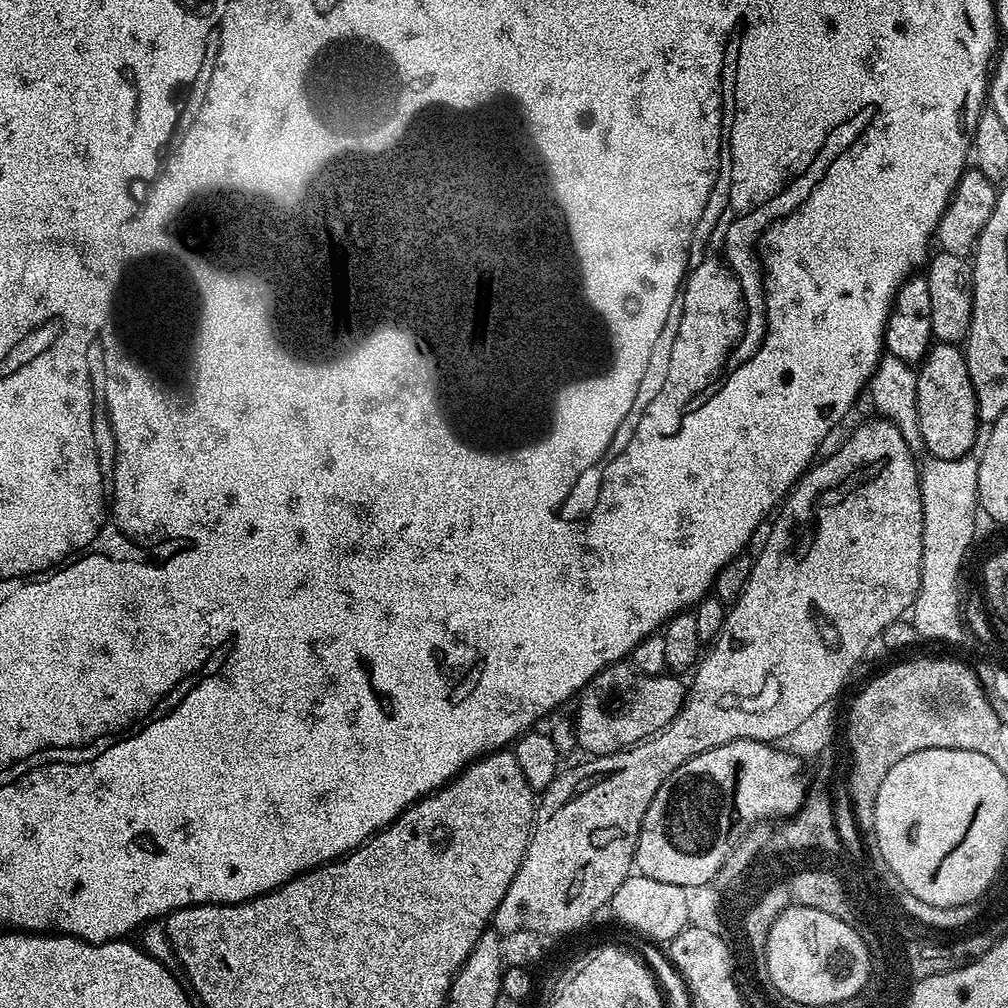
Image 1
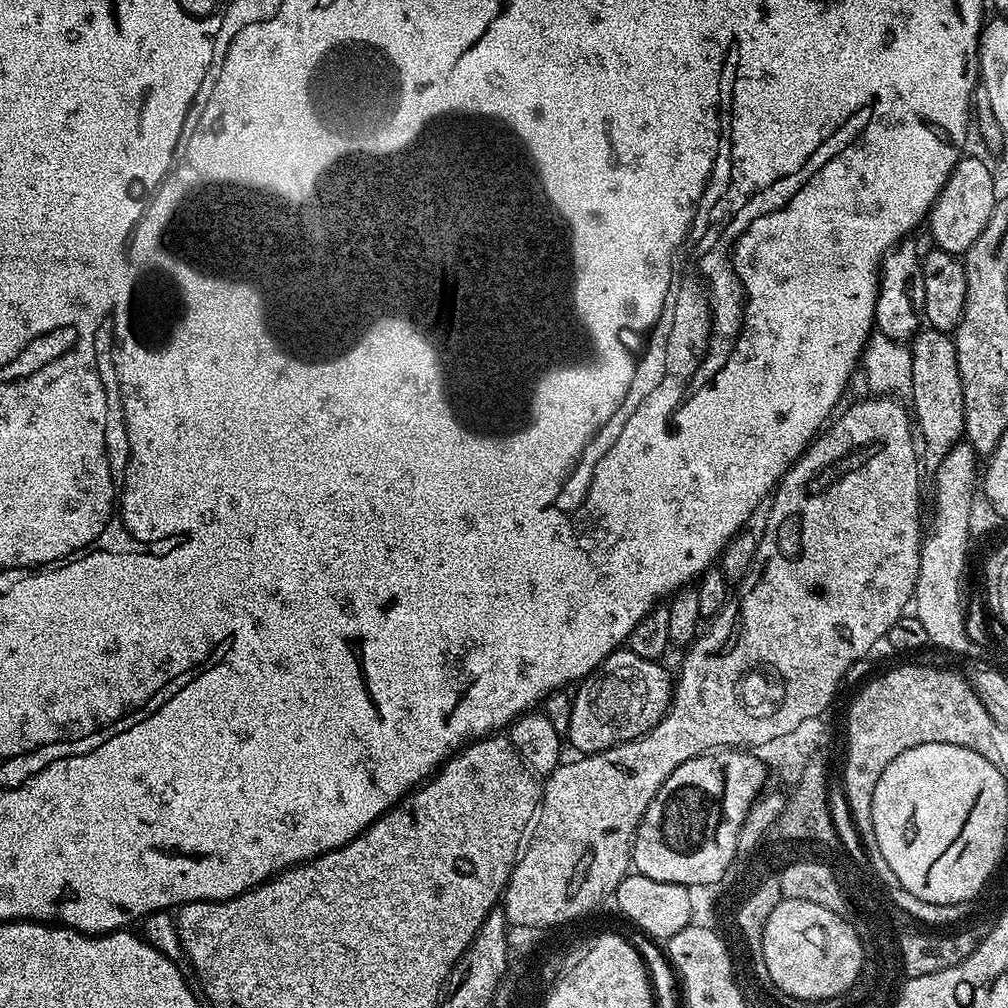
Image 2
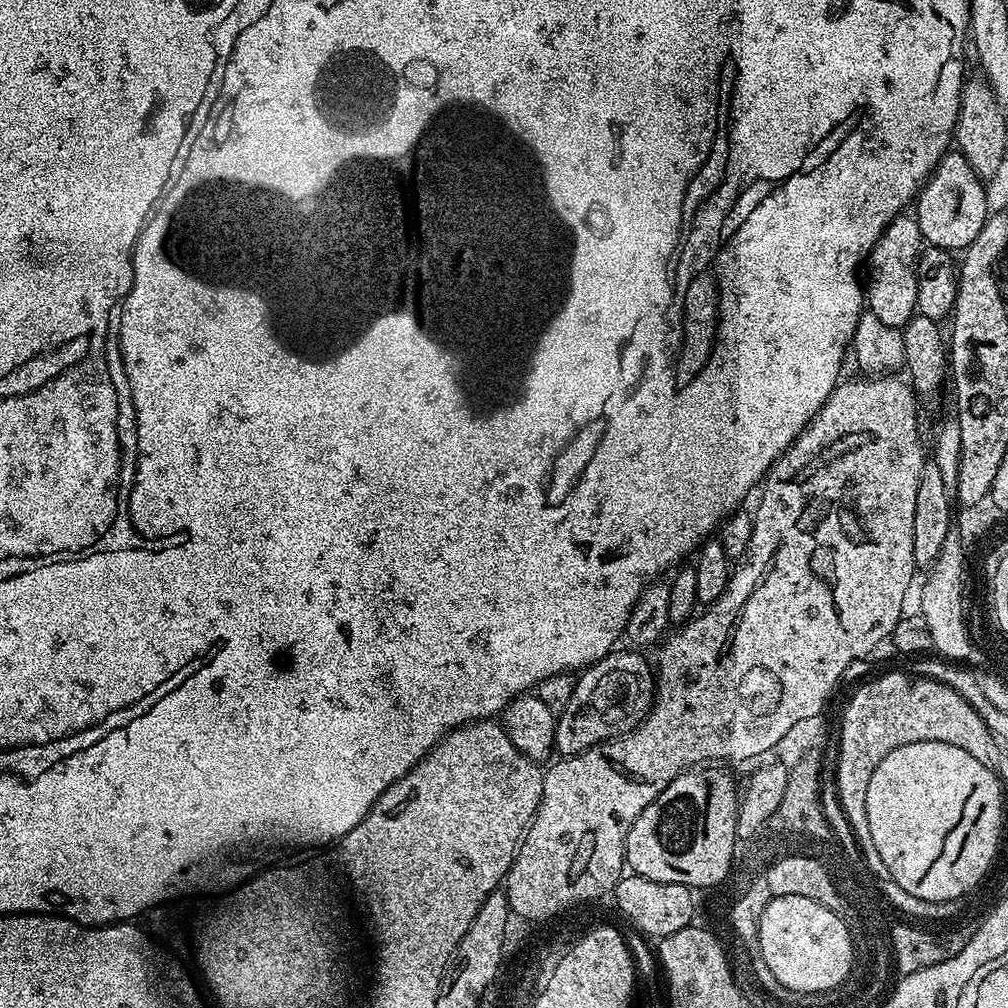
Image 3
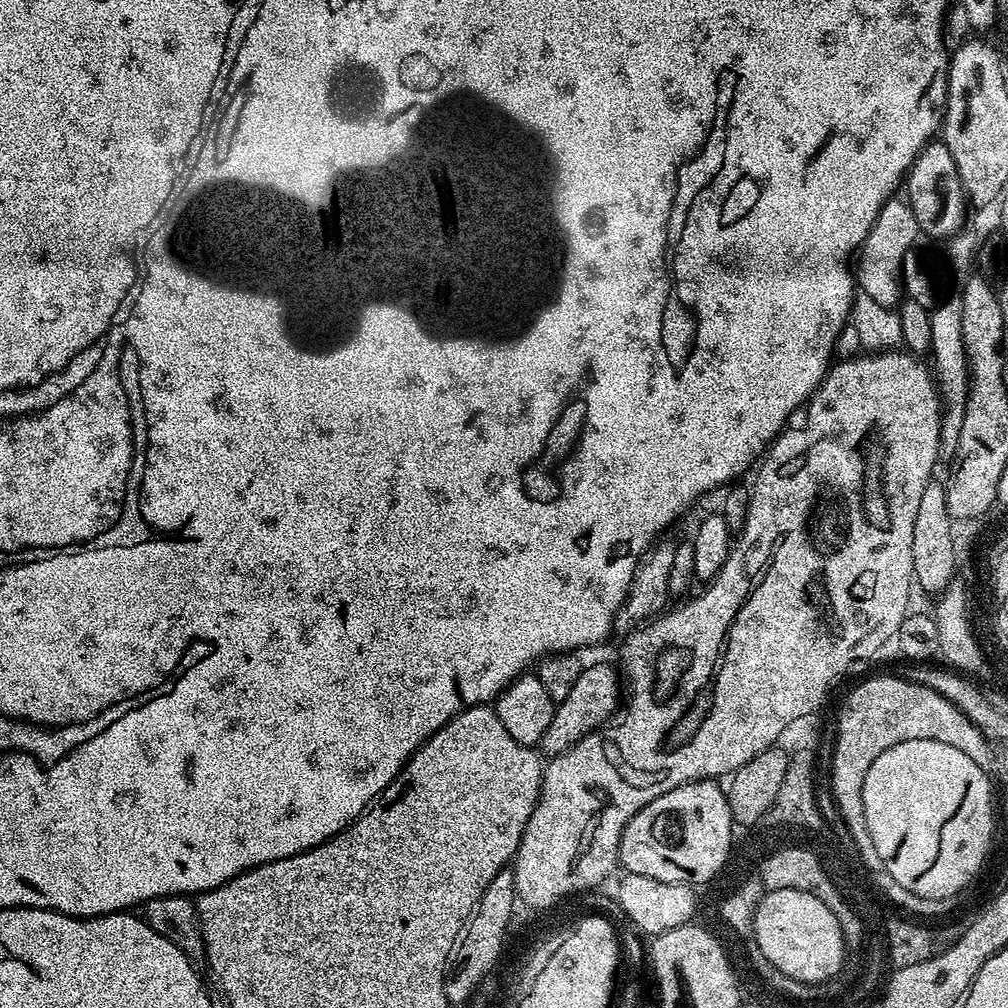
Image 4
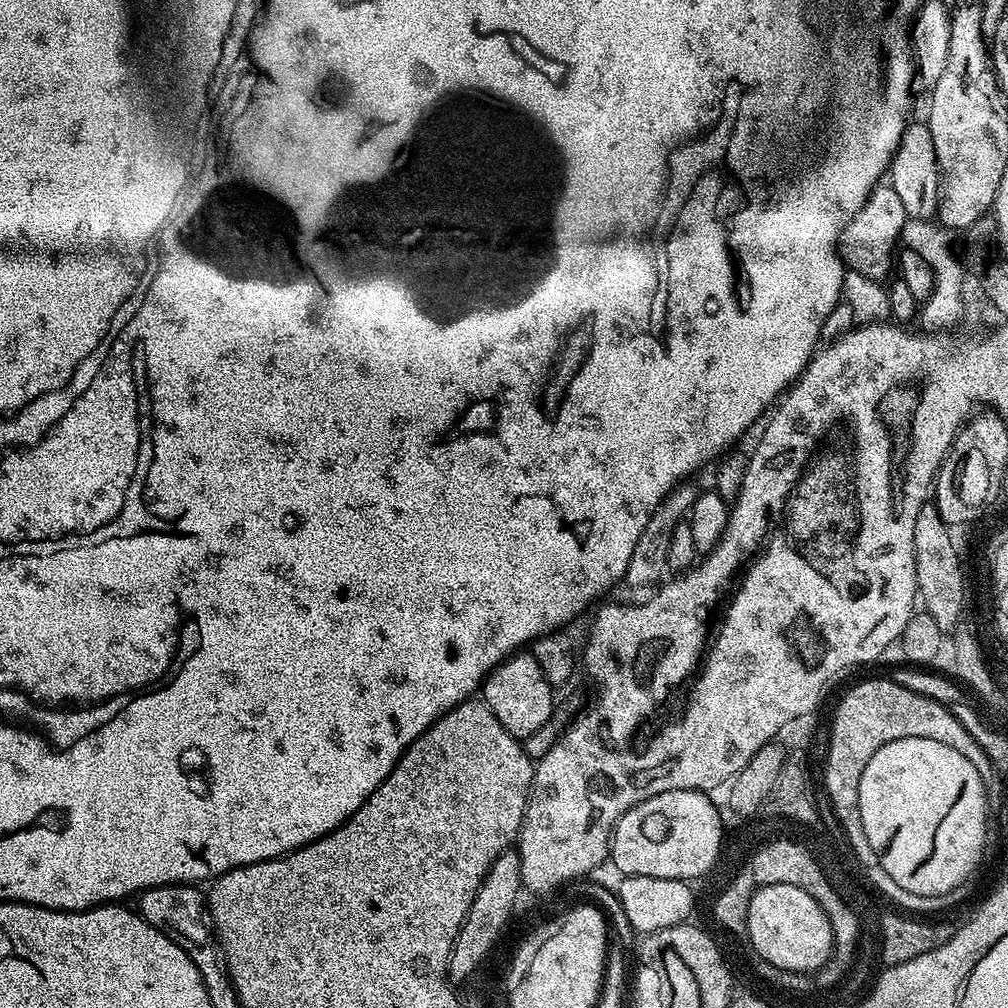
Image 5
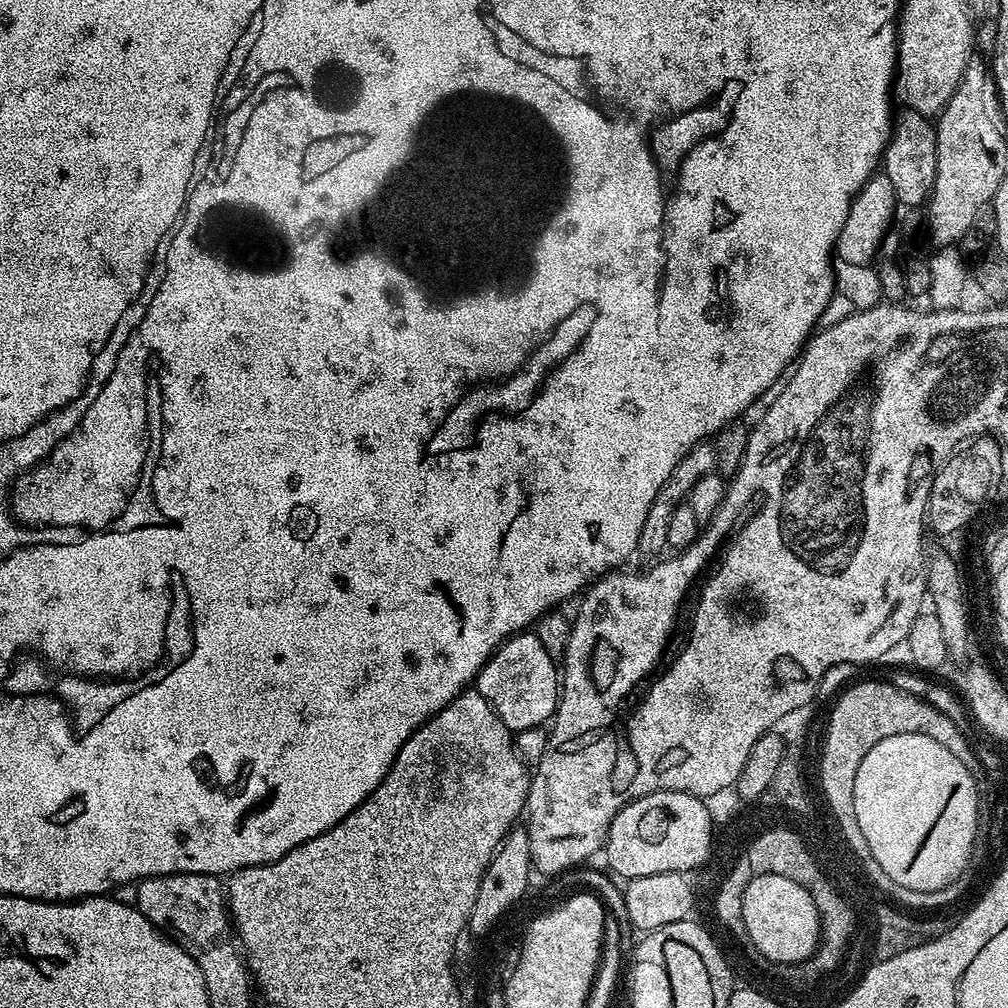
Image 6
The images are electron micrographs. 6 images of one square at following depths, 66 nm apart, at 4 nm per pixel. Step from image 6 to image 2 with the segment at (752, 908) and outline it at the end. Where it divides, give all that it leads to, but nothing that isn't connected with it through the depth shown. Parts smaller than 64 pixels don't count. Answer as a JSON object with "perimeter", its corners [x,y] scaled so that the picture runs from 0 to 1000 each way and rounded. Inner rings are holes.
{"perimeter":[[[774,892],[772,899],[768,899],[768,907],[760,911],[760,923],[756,927],[756,946],[768,978],[793,992],[818,992],[842,984],[847,960],[852,959],[858,949],[852,927],[831,907],[817,899],[812,899],[812,895],[783,892]]]}

